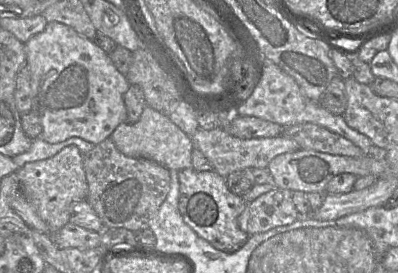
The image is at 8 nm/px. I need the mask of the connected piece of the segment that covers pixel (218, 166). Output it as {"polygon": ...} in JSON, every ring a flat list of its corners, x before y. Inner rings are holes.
{"polygon":[[222,128,212,130,198,129,191,137,194,149,200,150,210,162,212,169,223,177,237,170,267,168,276,156,299,149,296,141,282,135,275,137,240,139]]}

